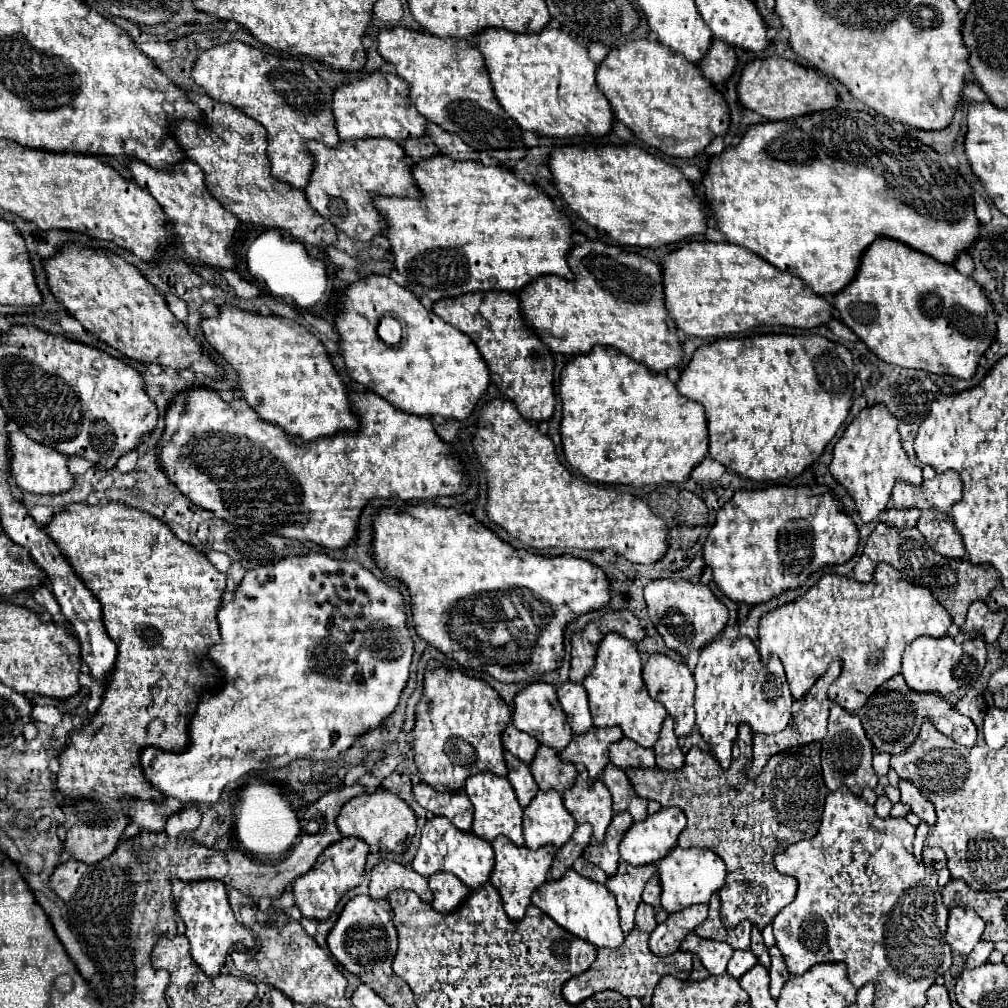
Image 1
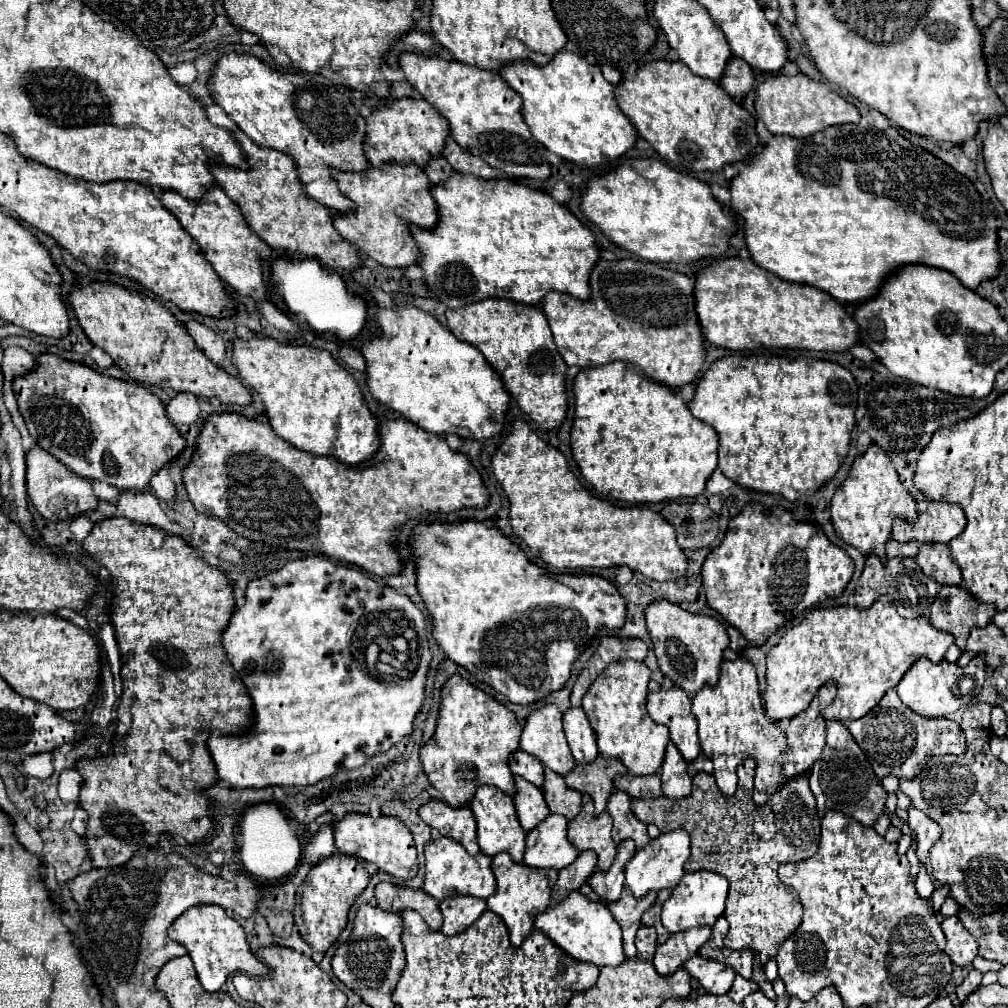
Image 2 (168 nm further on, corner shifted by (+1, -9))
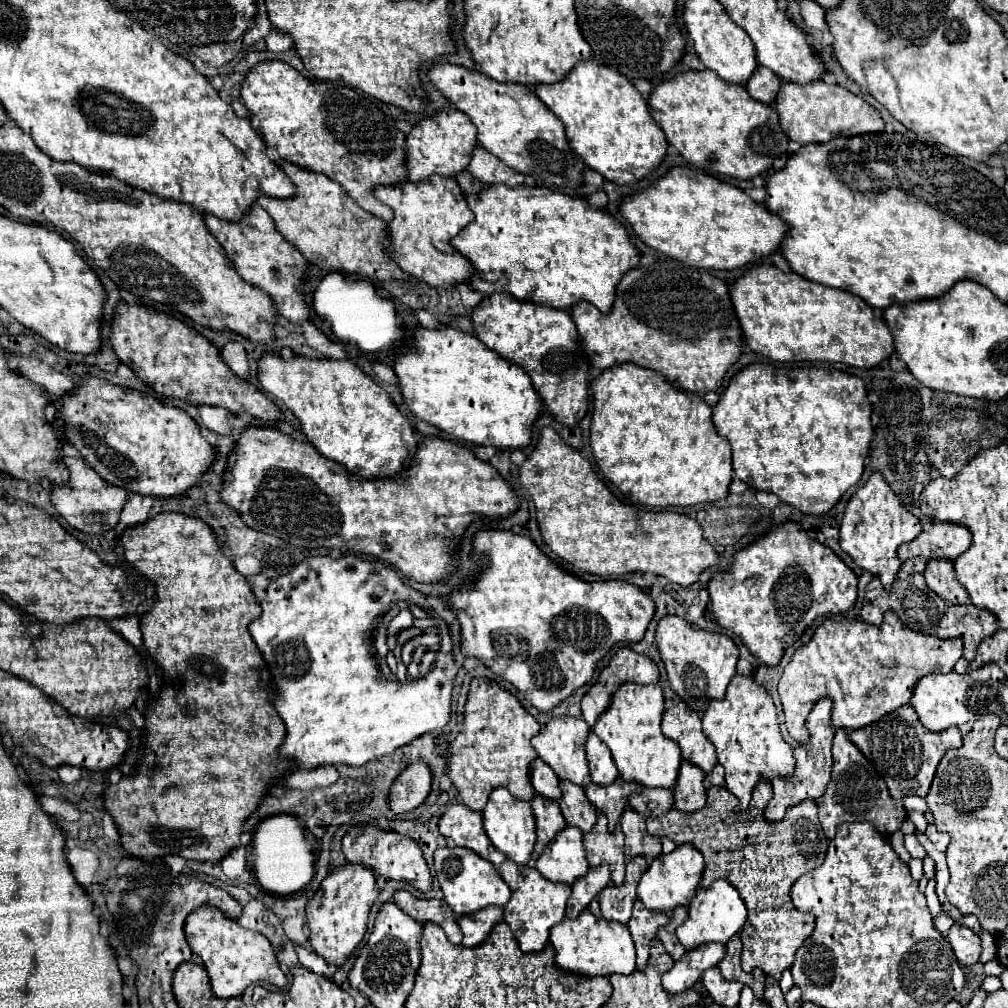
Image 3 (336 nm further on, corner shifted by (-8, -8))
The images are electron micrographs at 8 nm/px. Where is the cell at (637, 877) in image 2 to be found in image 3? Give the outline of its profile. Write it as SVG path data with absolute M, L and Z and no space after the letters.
M689 844L677 846L671 854L659 856L651 862L649 870L645 872L645 876L641 878L641 882L637 886L637 898L651 912L671 914L677 906L689 908L689 902L693 900L693 894L697 894L697 890L699 890L703 868L705 868L703 856L693 846L689 846Z

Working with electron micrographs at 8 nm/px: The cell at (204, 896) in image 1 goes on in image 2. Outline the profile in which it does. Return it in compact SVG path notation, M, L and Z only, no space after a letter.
M196 905L184 911L180 917L172 921L168 927L168 935L182 943L188 949L188 955L194 961L194 969L198 979L206 991L220 991L230 973L248 973L248 975L266 975L268 967L258 961L248 943L244 929L234 921L220 905Z

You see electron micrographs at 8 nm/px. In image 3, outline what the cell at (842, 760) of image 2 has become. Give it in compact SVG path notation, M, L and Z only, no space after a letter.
M837 728L833 742L833 776L825 794L817 800L817 808L821 828L829 840L835 836L835 828L843 822L871 822L879 832L883 832L883 836L891 836L891 832L899 830L907 818L903 802L891 798L885 782L841 728Z

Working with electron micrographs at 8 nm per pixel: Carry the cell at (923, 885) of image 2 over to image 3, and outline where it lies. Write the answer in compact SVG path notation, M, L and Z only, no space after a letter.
M942 911L934 920L934 925L942 936L947 935L948 930L953 924L953 919L944 911Z

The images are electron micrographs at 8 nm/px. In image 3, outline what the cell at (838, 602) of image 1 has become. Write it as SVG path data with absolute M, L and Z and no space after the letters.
M885 612L885 620L881 626L873 626L861 620L825 620L813 634L807 646L799 648L793 656L793 660L787 664L785 674L779 680L779 698L783 704L785 712L785 726L789 734L799 742L805 744L809 742L809 732L805 728L805 718L813 704L821 698L831 698L833 700L833 716L831 722L835 728L845 728L845 730L857 730L873 724L881 716L905 706L911 702L913 686L917 684L919 678L925 674L933 672L951 672L955 662L963 656L962 640L941 640L935 636L925 636L919 632L909 630L899 622L895 612Z

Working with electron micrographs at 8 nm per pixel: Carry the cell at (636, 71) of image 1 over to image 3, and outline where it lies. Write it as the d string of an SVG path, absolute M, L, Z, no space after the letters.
M711 70L683 72L659 86L649 96L651 116L681 156L709 174L753 180L765 174L775 158L789 154L789 136L779 124L777 110L749 96L745 86L731 84Z

